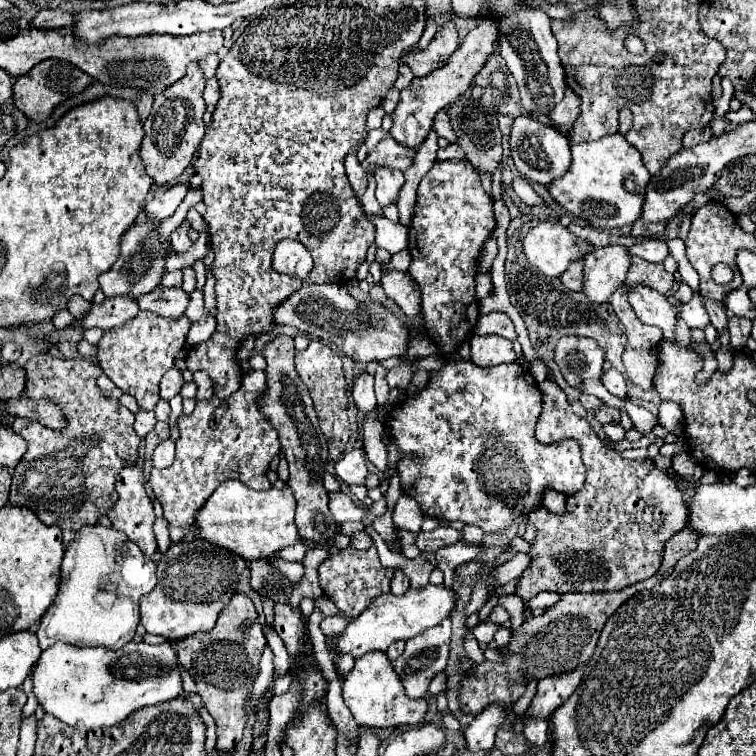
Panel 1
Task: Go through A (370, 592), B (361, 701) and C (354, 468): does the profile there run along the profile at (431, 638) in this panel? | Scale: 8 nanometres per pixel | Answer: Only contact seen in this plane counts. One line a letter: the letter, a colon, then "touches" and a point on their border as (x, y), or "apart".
A: apart
B: touches (403, 684)
C: apart

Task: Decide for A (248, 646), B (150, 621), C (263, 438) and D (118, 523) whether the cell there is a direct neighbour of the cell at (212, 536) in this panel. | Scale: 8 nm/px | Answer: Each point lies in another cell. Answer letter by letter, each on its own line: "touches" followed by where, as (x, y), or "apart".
A: apart
B: touches (224, 548)
C: touches (224, 481)
D: apart

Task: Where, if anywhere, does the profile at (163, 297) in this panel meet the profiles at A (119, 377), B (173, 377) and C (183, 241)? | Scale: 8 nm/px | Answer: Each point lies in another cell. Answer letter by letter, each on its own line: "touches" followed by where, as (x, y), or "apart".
A: touches (162, 315)
B: apart
C: apart

